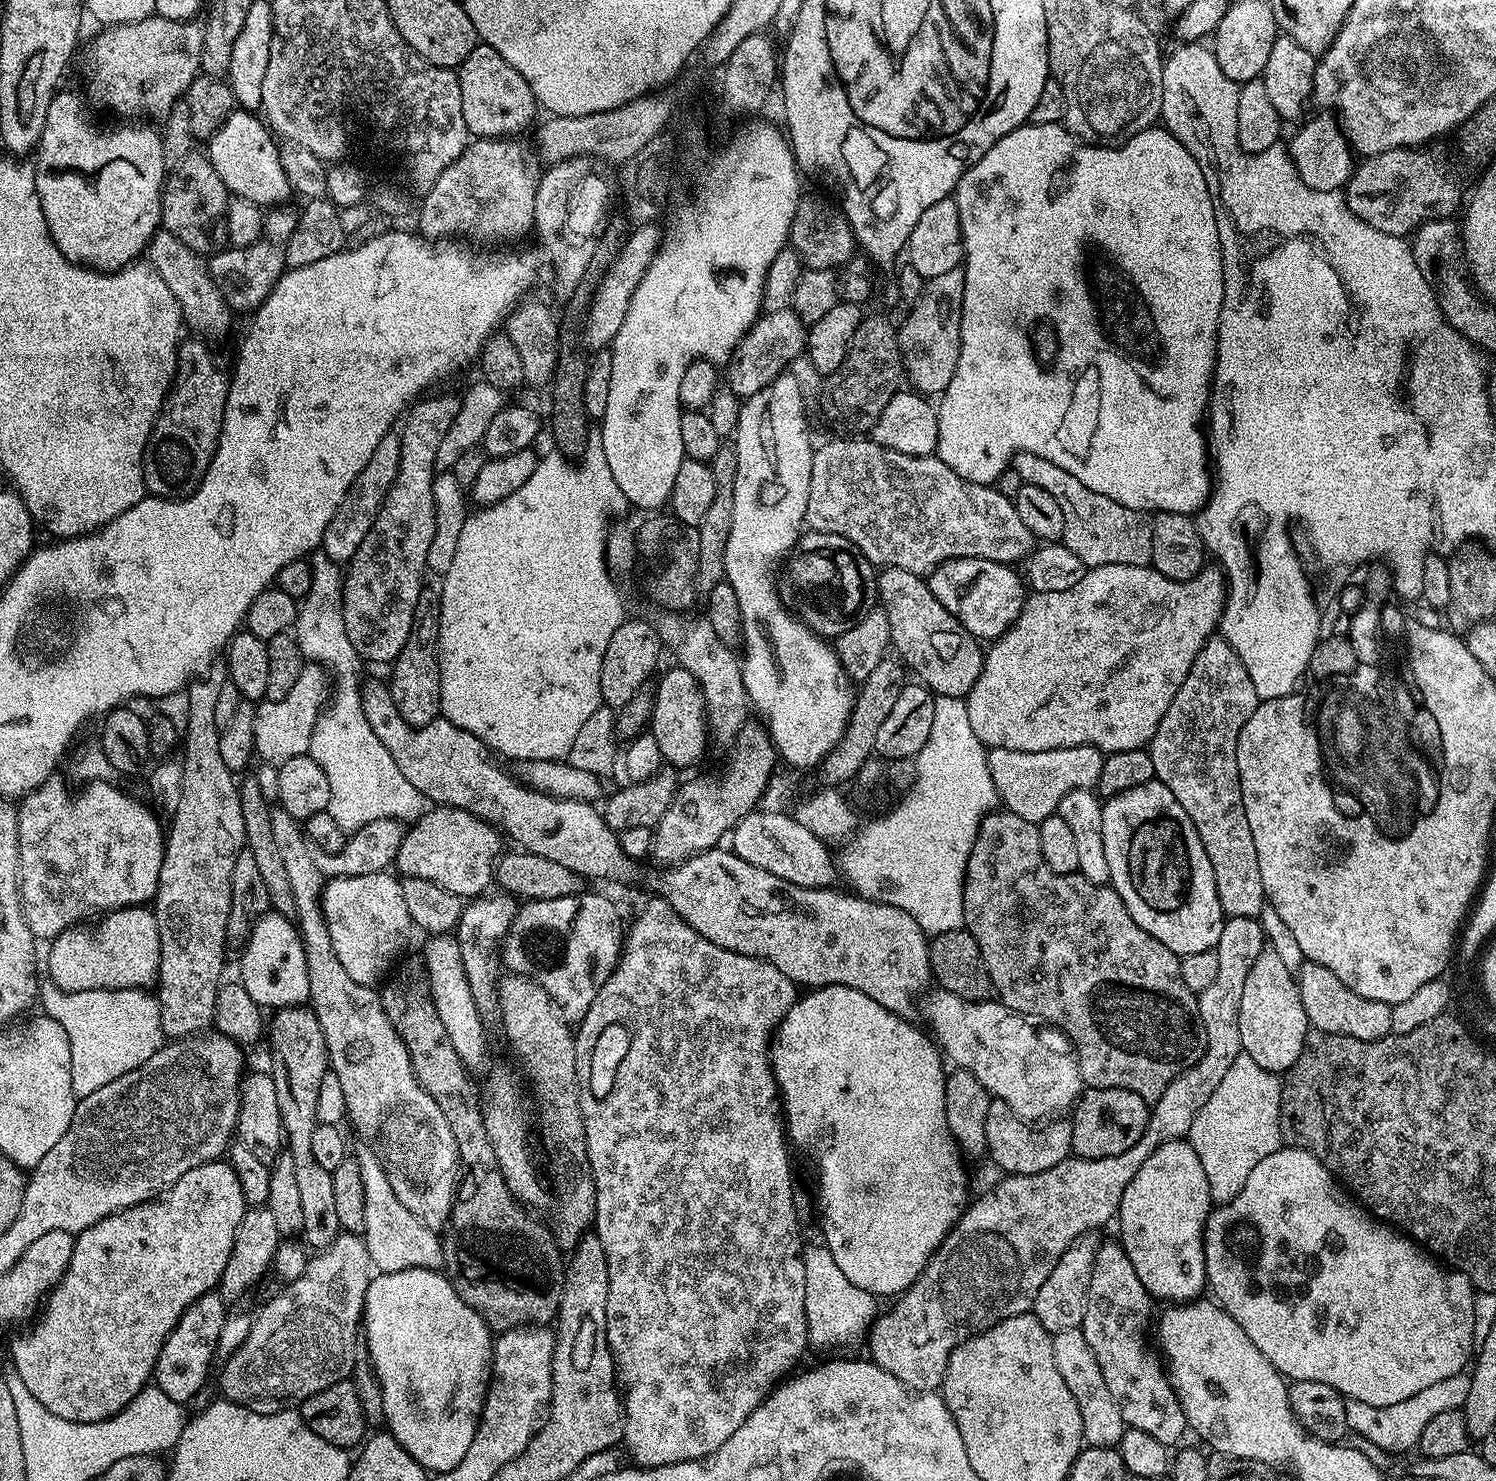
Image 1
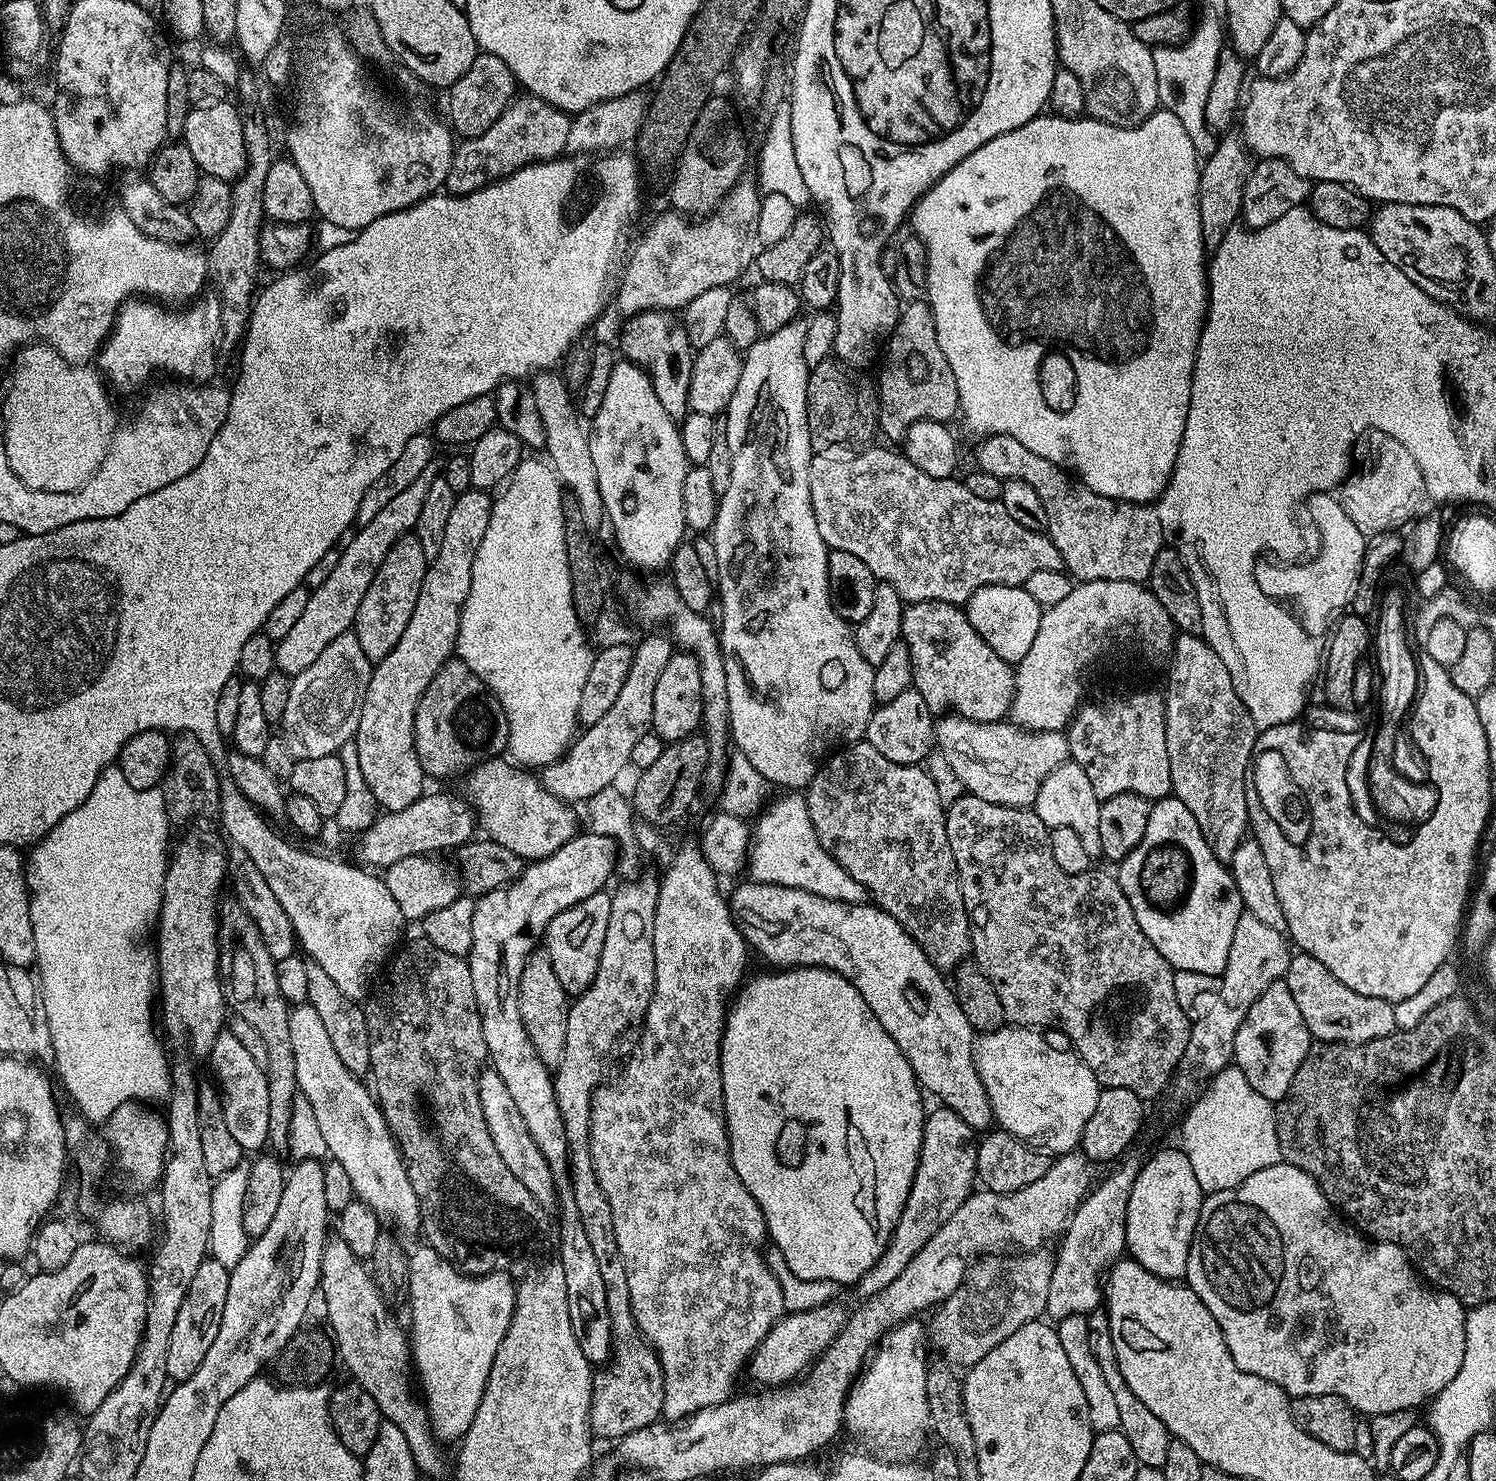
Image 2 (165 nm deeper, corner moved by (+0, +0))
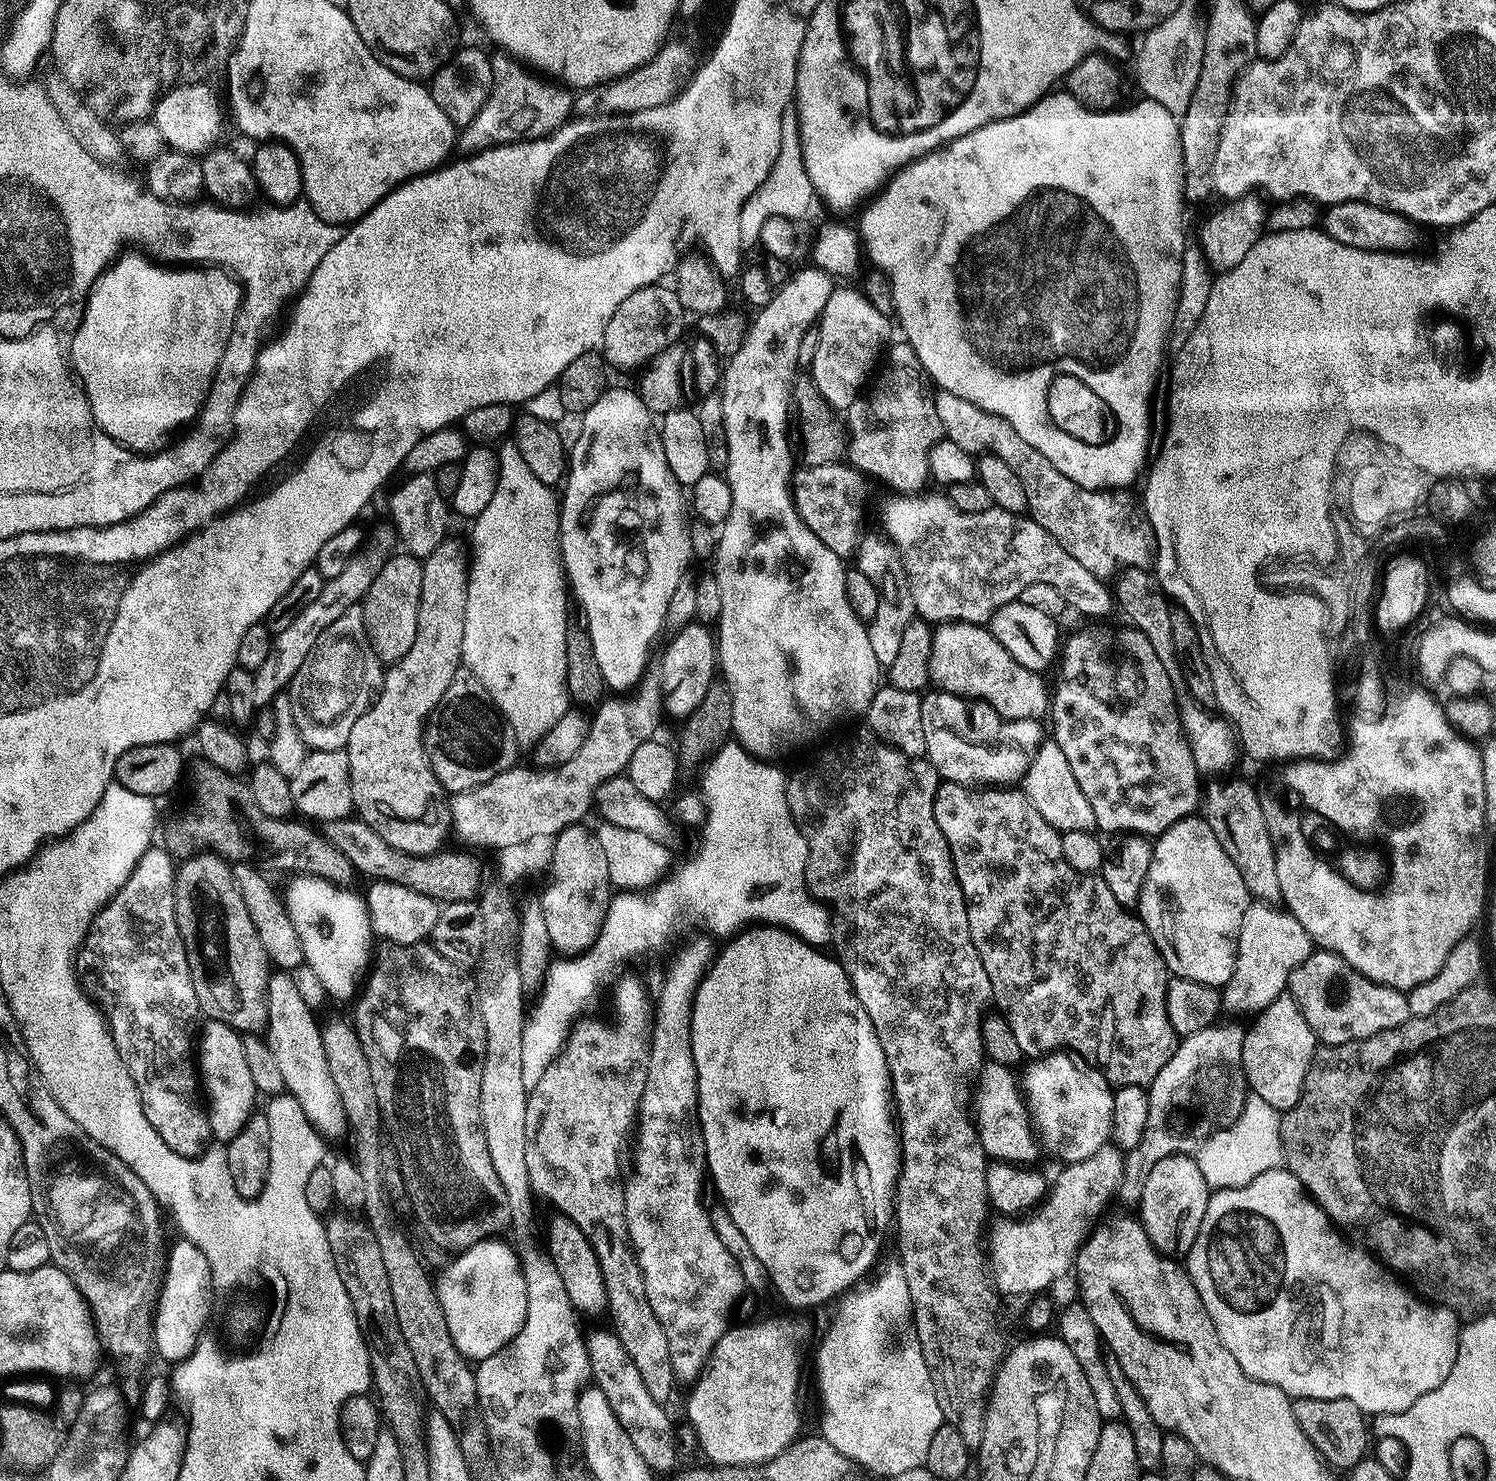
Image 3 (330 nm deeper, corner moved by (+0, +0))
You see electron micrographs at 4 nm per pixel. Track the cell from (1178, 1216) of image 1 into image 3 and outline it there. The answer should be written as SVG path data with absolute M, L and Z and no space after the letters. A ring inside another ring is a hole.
M1191 1155L1162 1158L1162 1162L1150 1170L1138 1201L1138 1219L1160 1255L1169 1258L1187 1257L1190 1246L1194 1246L1194 1238L1198 1238L1209 1195L1208 1183L1202 1178L1202 1172Z

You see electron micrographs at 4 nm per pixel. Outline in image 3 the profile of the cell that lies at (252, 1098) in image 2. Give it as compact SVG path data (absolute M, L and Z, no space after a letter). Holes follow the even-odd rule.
M219 1018L208 1021L200 1030L198 1042L198 1068L202 1086L206 1088L210 1106L206 1111L215 1141L227 1144L242 1130L255 1111L258 1093L247 1056L243 1035Z

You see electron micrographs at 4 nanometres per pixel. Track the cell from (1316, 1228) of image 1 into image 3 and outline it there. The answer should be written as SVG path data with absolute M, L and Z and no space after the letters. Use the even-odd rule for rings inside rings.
M1287 1167L1272 1168L1241 1188L1221 1188L1209 1195L1198 1238L1194 1238L1194 1246L1190 1246L1186 1257L1186 1271L1198 1290L1198 1298L1202 1298L1206 1314L1210 1314L1210 1322L1214 1322L1214 1330L1218 1330L1218 1338L1222 1338L1222 1346L1234 1354L1234 1362L1242 1366L1245 1376L1263 1384L1278 1386L1278 1390L1285 1392L1289 1398L1342 1398L1354 1402L1354 1406L1372 1416L1394 1414L1414 1406L1422 1394L1438 1390L1438 1386L1446 1382L1450 1370L1454 1370L1461 1321L1449 1308L1425 1302L1415 1291L1405 1287L1375 1256L1345 1239Z

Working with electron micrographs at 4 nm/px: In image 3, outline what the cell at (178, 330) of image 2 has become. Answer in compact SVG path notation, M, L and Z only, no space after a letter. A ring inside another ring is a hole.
M141 253L138 254L121 255L97 280L97 284L92 290L92 303L81 319L81 324L72 342L71 361L72 369L83 385L90 402L93 423L127 450L140 455L155 455L171 443L170 438L174 432L184 424L190 423L199 411L200 413L203 411L209 394L212 370L220 358L220 352L227 346L230 338L230 322L236 312L238 290L224 278L223 269L215 266L177 268L158 263Z

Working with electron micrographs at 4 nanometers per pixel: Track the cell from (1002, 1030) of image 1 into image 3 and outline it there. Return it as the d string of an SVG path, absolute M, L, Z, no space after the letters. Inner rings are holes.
M1050 1054L1043 1060L1029 1063L1032 1065L1024 1080L1022 1078L1041 1147L1062 1164L1092 1157L1111 1141L1112 1135L1113 1089L1083 1072L1075 1062L1068 1054Z

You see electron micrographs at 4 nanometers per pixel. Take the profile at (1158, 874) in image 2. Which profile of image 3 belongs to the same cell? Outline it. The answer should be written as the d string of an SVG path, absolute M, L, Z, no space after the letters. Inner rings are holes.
M1199 815L1180 820L1155 839L1150 870L1146 870L1146 882L1140 891L1138 916L1173 977L1193 980L1195 984L1214 989L1227 984L1236 969L1236 939L1249 903L1246 882L1242 882L1242 876L1234 862L1230 862L1226 850L1218 846L1214 830L1210 830L1208 823Z

